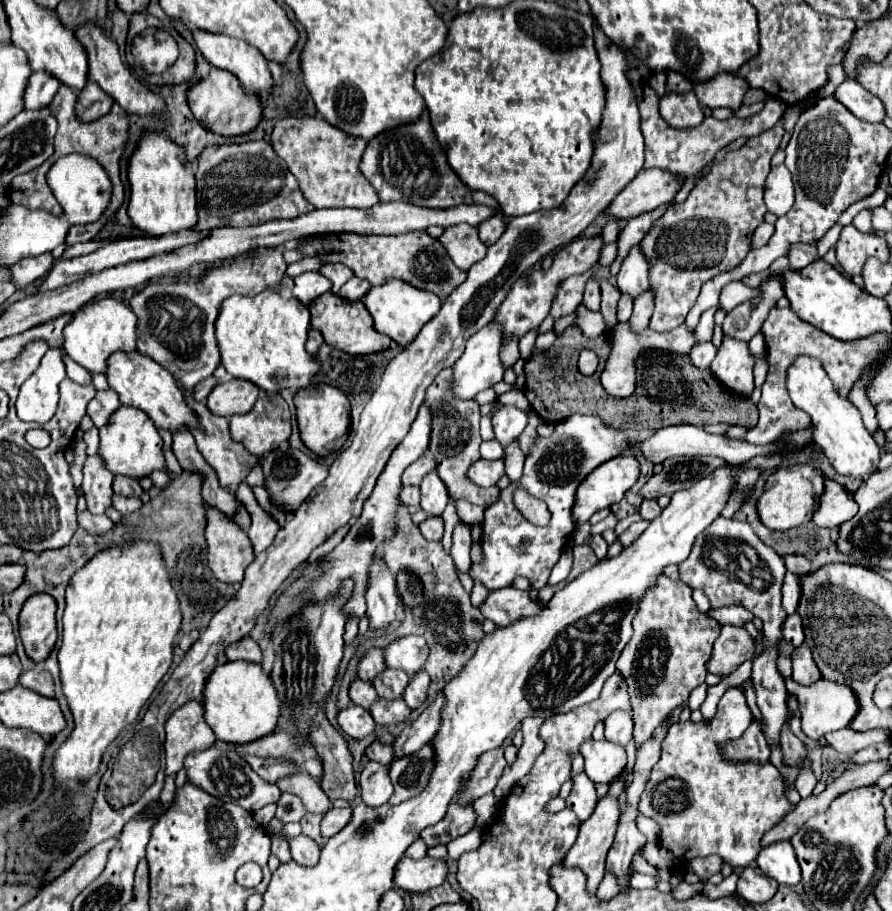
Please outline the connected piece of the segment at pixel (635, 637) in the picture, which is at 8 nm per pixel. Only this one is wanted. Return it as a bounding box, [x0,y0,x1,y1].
[618,577,720,745]

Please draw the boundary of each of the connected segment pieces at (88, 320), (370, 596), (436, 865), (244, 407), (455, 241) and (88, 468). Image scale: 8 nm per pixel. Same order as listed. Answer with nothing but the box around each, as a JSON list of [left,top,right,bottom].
[[64,297,136,373],[366,553,398,629],[394,857,446,893],[208,381,258,417],[440,223,488,271],[82,455,114,513]]

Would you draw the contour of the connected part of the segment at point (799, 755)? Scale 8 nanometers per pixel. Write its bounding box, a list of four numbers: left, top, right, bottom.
[780,711,808,767]

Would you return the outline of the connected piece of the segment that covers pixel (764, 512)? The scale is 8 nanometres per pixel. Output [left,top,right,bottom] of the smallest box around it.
[758,463,824,531]

